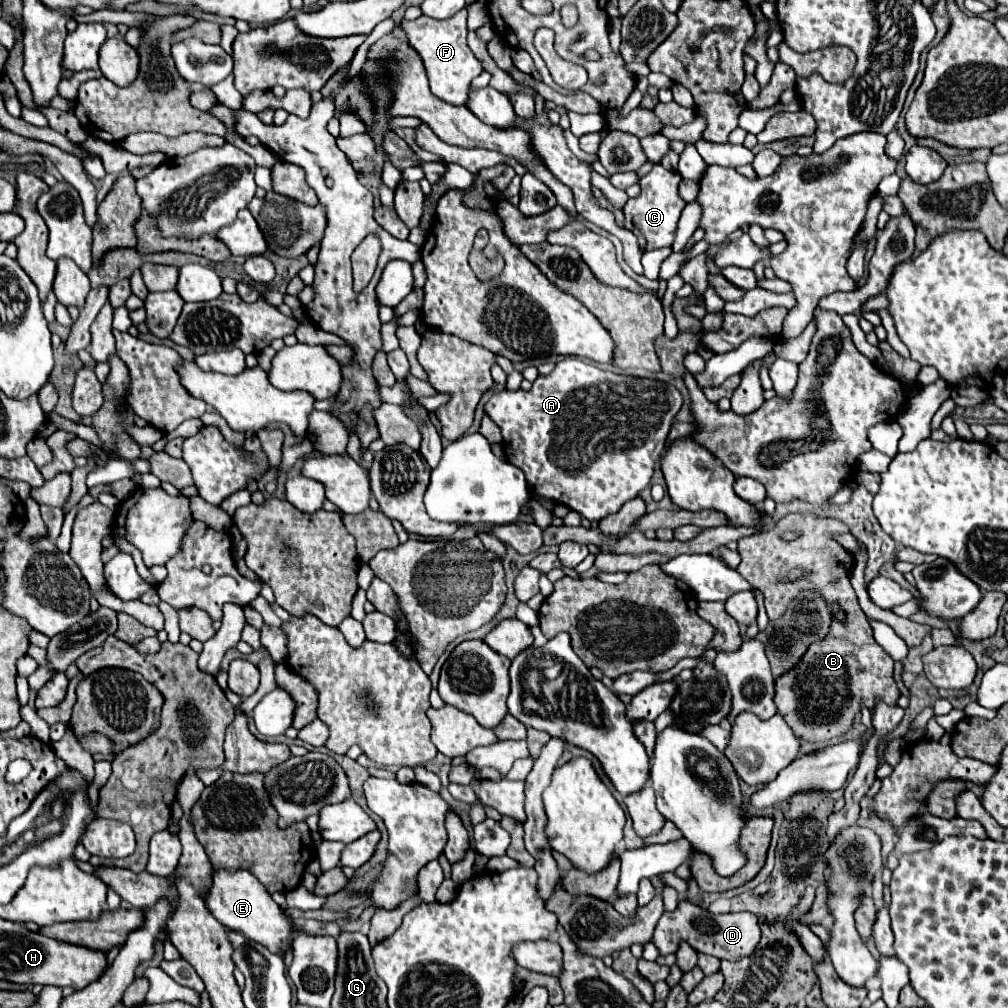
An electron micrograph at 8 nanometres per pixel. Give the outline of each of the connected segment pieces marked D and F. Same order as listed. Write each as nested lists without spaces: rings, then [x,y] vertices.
[[[682,899],[674,911],[662,913],[662,919],[658,921],[658,925],[654,929],[652,943],[658,947],[658,951],[662,955],[676,953],[680,941],[686,941],[700,953],[714,955],[718,959],[740,959],[740,957],[750,955],[750,951],[754,951],[754,947],[758,945],[758,939],[760,939],[760,927],[758,927],[758,919],[752,913],[740,911],[740,913],[714,915],[714,913]]]
[[[466,9],[458,11],[450,19],[432,19],[426,15],[420,15],[414,21],[402,21],[400,23],[408,35],[410,45],[418,51],[418,55],[424,61],[428,79],[430,79],[430,91],[452,105],[464,105],[468,99],[470,83],[484,71],[480,61],[474,57],[466,43]]]

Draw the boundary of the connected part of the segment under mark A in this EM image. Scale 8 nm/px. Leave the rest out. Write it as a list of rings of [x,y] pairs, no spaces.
[[[562,359],[560,363],[556,363],[554,371],[546,377],[538,377],[532,385],[530,391],[498,391],[490,397],[490,401],[486,403],[486,413],[494,419],[494,423],[498,423],[498,427],[502,429],[502,437],[504,437],[504,453],[506,453],[506,459],[520,467],[524,473],[526,473],[526,481],[528,481],[528,487],[530,487],[530,493],[532,493],[532,499],[534,497],[548,497],[556,503],[562,503],[566,507],[570,507],[572,511],[578,511],[582,513],[584,517],[588,517],[590,521],[600,521],[602,517],[606,517],[608,513],[614,513],[618,511],[618,507],[622,507],[622,503],[634,499],[640,495],[640,491],[650,483],[650,477],[654,473],[654,465],[656,461],[660,459],[660,451],[664,447],[664,441],[666,441],[666,435],[670,431],[670,425],[672,425],[672,419],[676,417],[676,413],[680,411],[682,407],[682,395],[678,393],[676,387],[672,385],[666,385],[666,383],[658,383],[658,381],[652,381],[652,379],[640,379],[640,377],[628,377],[628,375],[616,375],[616,373],[610,373],[610,371],[602,371],[594,365],[588,365],[580,359]]]

